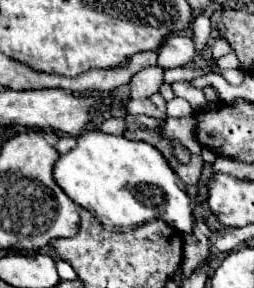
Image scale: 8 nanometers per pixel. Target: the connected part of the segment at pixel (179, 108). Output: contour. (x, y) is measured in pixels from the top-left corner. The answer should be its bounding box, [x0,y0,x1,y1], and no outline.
[166,98,192,118]

